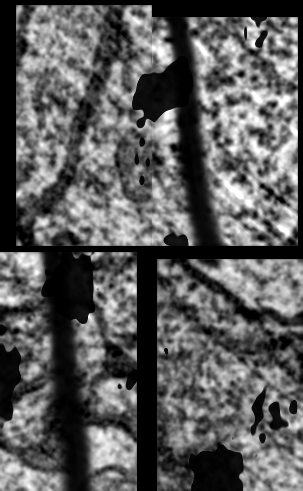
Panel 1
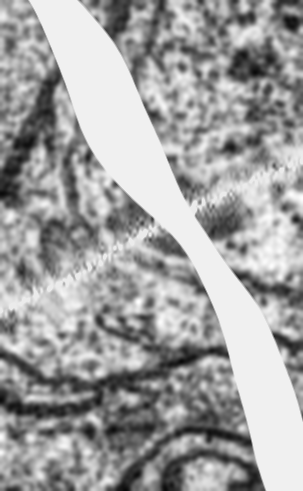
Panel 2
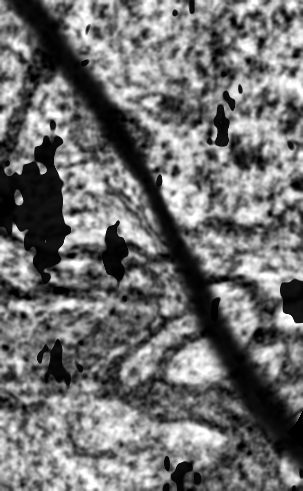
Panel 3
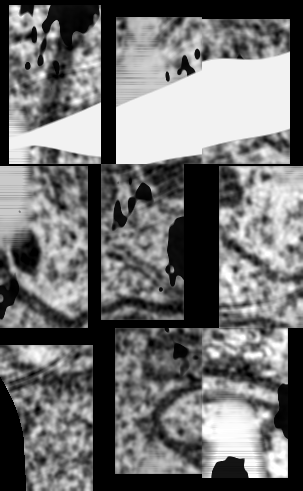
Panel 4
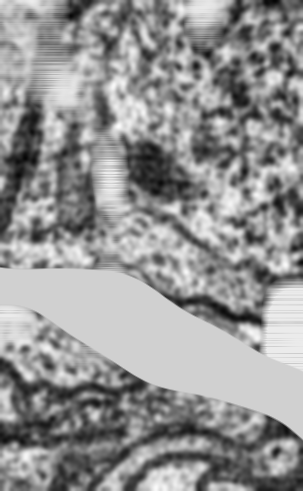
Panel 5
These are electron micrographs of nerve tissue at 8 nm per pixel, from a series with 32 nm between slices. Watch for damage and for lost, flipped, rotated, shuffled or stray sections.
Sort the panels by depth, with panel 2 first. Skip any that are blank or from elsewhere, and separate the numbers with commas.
2, 1, 4, 5, 3

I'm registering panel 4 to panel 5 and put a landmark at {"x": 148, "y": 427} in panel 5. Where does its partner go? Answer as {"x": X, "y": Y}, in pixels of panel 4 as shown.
{"x": 202, "y": 358}

